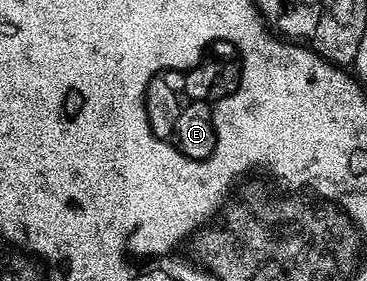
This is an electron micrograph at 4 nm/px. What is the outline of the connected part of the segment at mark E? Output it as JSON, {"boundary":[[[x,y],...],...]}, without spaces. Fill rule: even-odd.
{"boundary":[[[210,38],[210,42],[202,42],[202,50],[198,50],[198,58],[194,62],[186,62],[186,66],[158,66],[158,70],[150,70],[150,78],[146,78],[146,86],[142,86],[142,118],[144,116],[144,92],[152,80],[162,80],[168,90],[192,90],[214,66],[220,66],[220,86],[212,86],[212,96],[176,106],[178,122],[166,136],[156,134],[148,122],[146,130],[150,130],[150,138],[158,142],[158,146],[166,146],[166,150],[174,150],[182,162],[194,162],[194,166],[202,166],[202,162],[210,162],[214,154],[218,154],[218,106],[222,99],[230,102],[238,90],[242,90],[242,82],[246,82],[246,50],[242,50],[242,42],[234,42],[234,38]]]}

